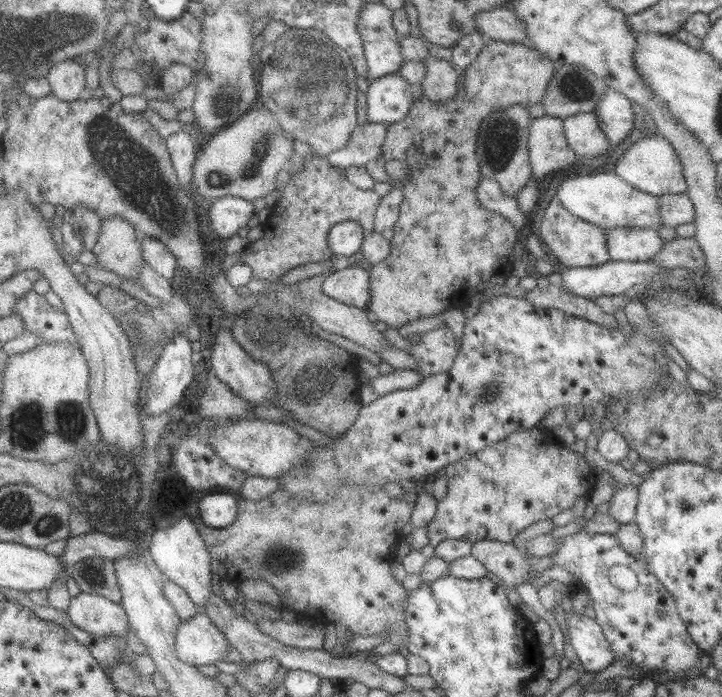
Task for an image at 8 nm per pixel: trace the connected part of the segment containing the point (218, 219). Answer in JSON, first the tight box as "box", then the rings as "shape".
{"box":[208,196,256,239],"shape":[[[233,196],[215,198],[210,202],[208,217],[213,233],[221,239],[227,239],[236,234],[239,228],[247,224],[247,220],[256,216],[255,208],[251,201]]]}

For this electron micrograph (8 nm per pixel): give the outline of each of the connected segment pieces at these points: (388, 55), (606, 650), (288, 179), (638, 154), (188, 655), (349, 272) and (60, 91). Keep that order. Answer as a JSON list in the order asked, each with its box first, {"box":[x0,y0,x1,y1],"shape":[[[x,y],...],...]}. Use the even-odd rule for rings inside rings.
[{"box":[356,3,403,81],"shape":[[[367,3],[356,22],[361,37],[363,56],[367,64],[367,81],[397,73],[403,58],[399,52],[401,37],[391,25],[393,11],[383,3]]]},{"box":[565,612,614,673],"shape":[[[565,612],[570,644],[585,671],[598,673],[614,661],[614,652],[595,619]]]},{"box":[238,156,380,282],"shape":[[[321,156],[304,158],[304,164],[298,169],[285,173],[278,189],[279,198],[270,208],[265,221],[272,230],[263,232],[260,239],[248,244],[238,261],[251,268],[251,278],[277,282],[286,270],[295,266],[332,259],[327,235],[337,222],[358,222],[365,233],[374,230],[374,212],[379,206],[380,196],[372,189],[363,190],[353,186],[345,178],[344,169],[331,166]]]},{"box":[612,134,687,197],"shape":[[[659,134],[651,137],[641,135],[640,139],[627,147],[627,150],[619,157],[612,172],[637,190],[655,197],[684,193],[687,188],[675,151],[669,141]]]},{"box":[174,612,228,668],"shape":[[[204,612],[180,620],[174,632],[176,657],[197,668],[222,660],[228,640]]]},{"box":[322,266,370,309],"shape":[[[357,266],[333,271],[322,280],[322,293],[347,306],[365,309],[370,302],[368,272]]]},{"box":[45,59,85,101],"shape":[[[66,59],[49,69],[45,78],[50,85],[50,93],[62,101],[72,101],[85,92],[85,71],[78,60]]]}]

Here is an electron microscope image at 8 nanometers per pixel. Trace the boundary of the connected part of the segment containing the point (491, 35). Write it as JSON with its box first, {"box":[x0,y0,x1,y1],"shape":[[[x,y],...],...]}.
{"box":[475,5,529,45],"shape":[[[506,5],[492,8],[487,12],[478,12],[475,17],[476,32],[491,41],[529,45],[526,26],[511,8]]]}

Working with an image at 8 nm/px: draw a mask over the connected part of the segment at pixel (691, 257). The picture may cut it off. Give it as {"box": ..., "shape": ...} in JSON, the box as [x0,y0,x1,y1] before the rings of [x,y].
{"box":[645,237,705,272],"shape":[[[675,237],[671,241],[664,241],[664,245],[661,247],[661,250],[653,257],[650,258],[650,260],[645,260],[649,261],[650,263],[657,263],[660,267],[670,269],[670,268],[686,268],[690,272],[695,272],[697,270],[705,269],[705,267],[700,267],[702,266],[702,263],[705,265],[704,262],[704,254],[700,250],[700,246],[697,244],[697,241],[694,239],[694,237],[691,238],[681,238],[681,237]]]}

